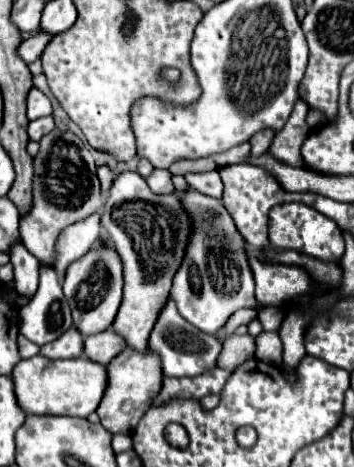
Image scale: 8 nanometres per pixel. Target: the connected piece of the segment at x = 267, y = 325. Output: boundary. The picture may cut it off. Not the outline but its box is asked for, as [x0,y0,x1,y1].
[171,190,285,334]

